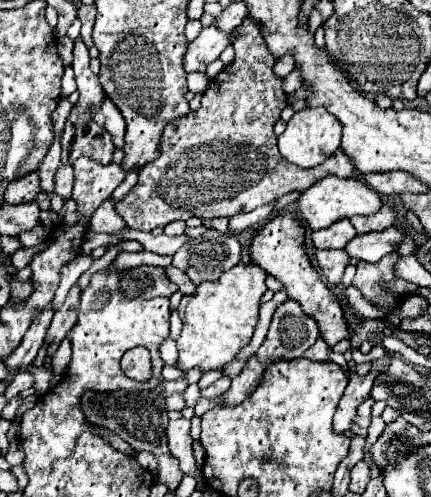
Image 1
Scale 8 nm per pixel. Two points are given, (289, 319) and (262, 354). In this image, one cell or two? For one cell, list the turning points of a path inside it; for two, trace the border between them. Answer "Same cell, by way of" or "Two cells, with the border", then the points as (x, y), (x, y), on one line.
Same cell, by way of (281, 350), (267, 355)

